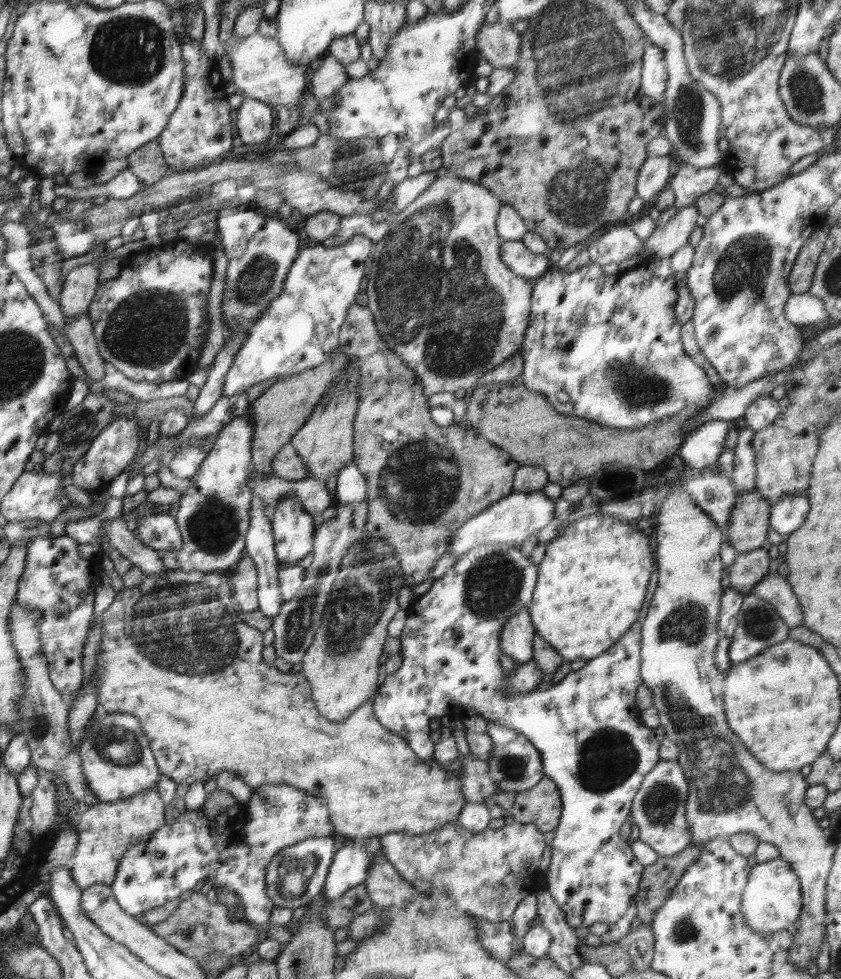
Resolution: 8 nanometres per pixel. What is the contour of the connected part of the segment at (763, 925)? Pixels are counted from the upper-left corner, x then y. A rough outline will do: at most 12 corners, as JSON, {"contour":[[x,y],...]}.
{"contour":[[779,856],[751,868],[742,914],[756,934],[792,930],[802,888]]}

